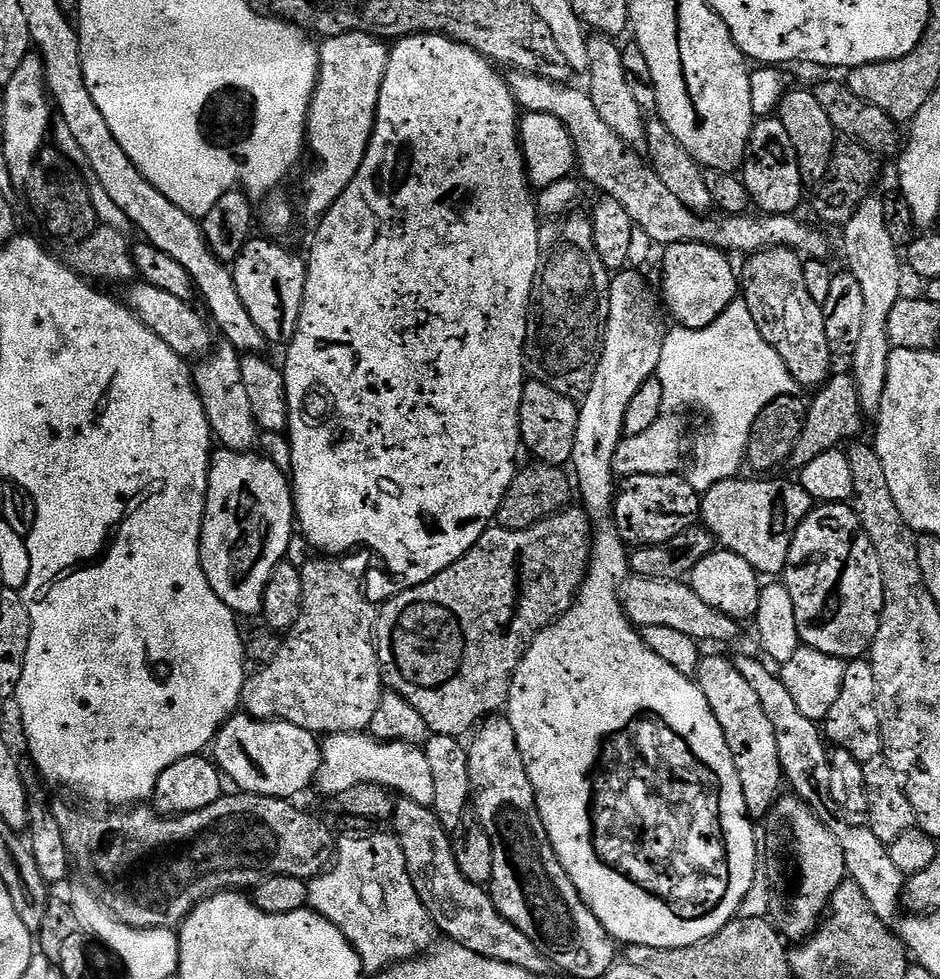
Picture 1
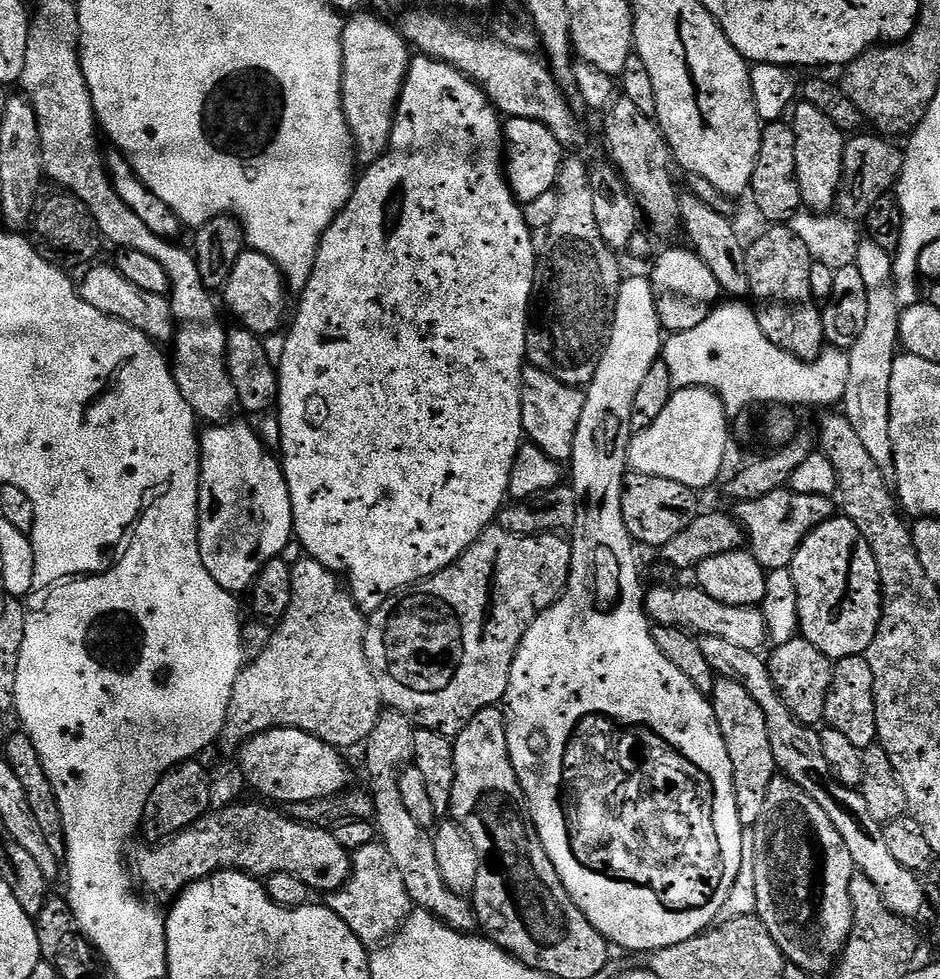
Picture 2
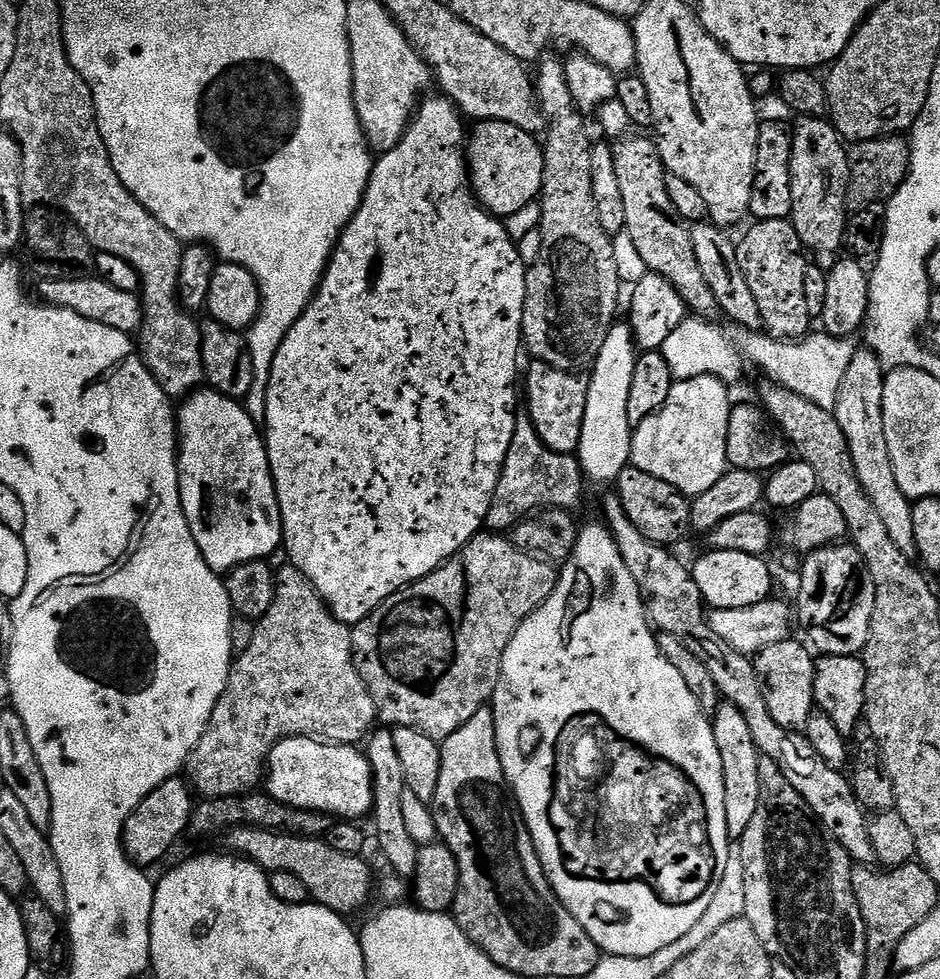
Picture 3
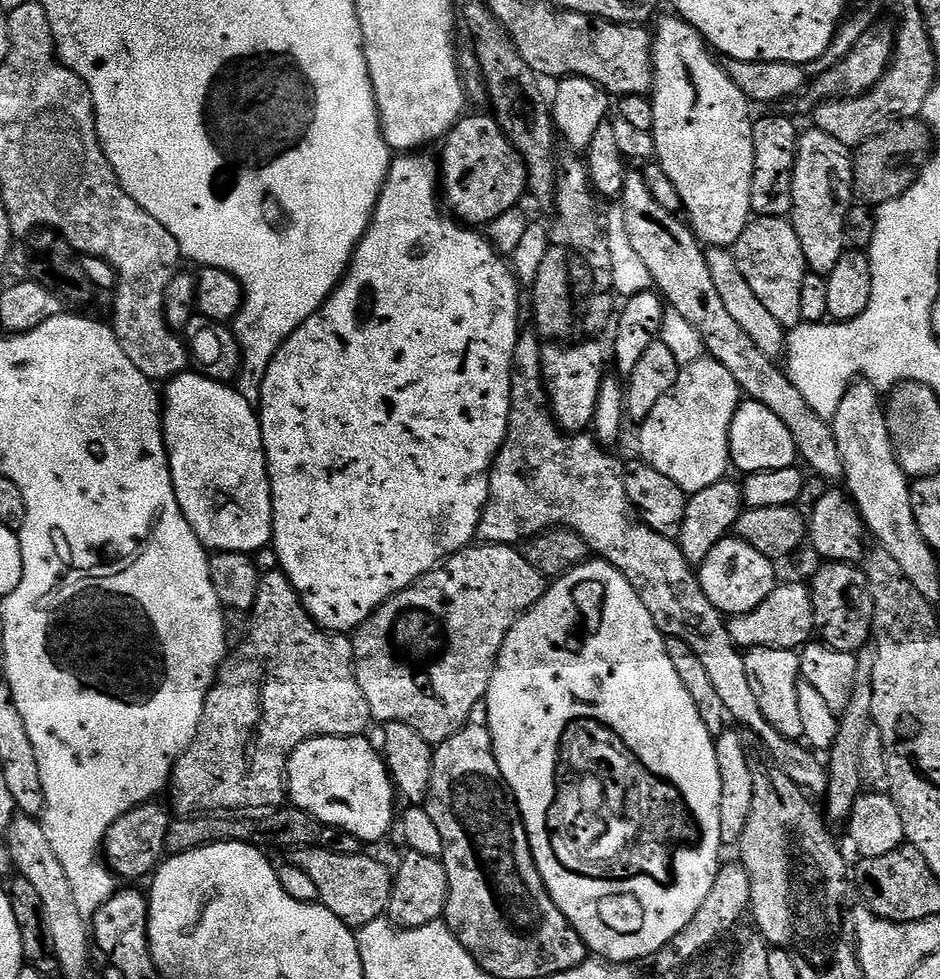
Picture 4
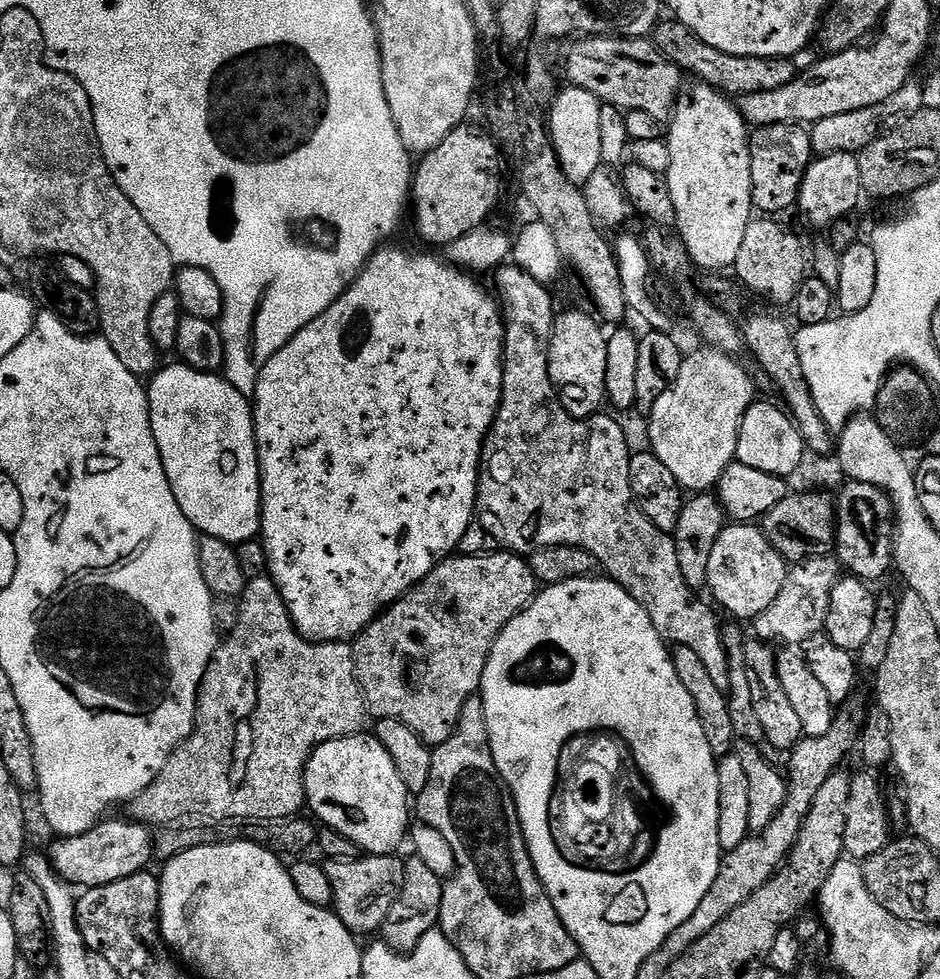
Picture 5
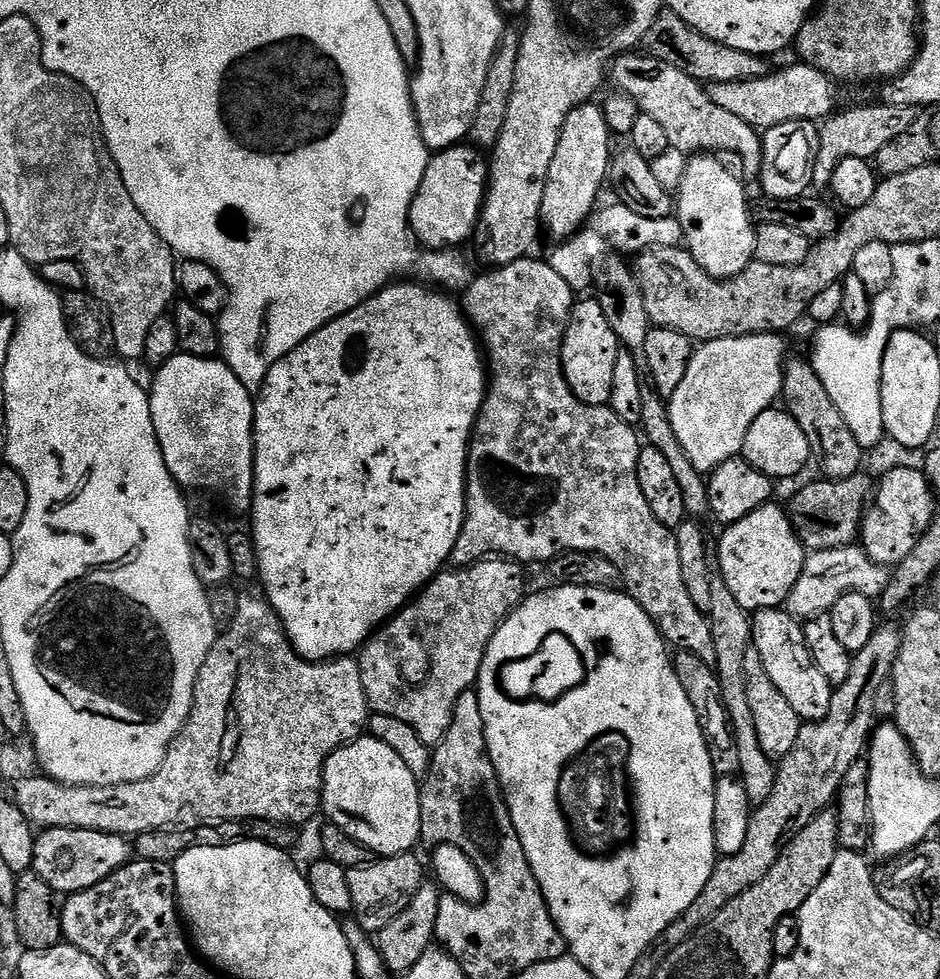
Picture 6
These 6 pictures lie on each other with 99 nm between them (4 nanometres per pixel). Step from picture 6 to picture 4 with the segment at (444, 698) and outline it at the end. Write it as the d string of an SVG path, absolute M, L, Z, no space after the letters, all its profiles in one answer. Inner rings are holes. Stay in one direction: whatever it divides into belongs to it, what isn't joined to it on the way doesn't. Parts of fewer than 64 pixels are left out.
M480 542L475 546L462 549L455 556L448 557L443 564L420 577L415 584L411 584L406 590L402 590L398 595L389 598L367 622L355 629L354 635L351 637L354 658L356 659L356 677L368 698L368 705L372 707L373 717L380 722L410 726L414 730L418 730L418 734L422 734L424 740L427 740L433 746L439 746L443 740L448 740L456 732L461 732L473 719L472 711L479 704L481 707L482 701L487 697L492 675L496 673L496 663L500 657L502 646L508 637L508 632L519 622L525 612L529 612L544 597L545 591L546 577L544 573L539 572L528 561L527 555L519 547L510 544Z

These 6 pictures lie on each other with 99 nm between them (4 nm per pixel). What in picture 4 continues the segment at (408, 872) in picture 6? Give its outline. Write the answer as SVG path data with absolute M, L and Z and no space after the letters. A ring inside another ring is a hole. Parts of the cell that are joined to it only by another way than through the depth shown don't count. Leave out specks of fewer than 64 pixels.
M324 847L303 849L298 860L299 867L304 868L320 888L320 900L324 907L349 926L363 926L381 919L389 911L392 902L393 869L388 869L382 861L367 854L355 856Z

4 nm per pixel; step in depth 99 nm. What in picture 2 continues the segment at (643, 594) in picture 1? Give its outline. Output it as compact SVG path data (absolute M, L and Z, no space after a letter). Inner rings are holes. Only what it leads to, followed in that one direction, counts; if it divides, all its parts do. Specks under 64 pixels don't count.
M699 586L692 588L651 588L647 589L644 597L644 611L649 621L660 626L683 628L693 633L713 635L722 638L731 645L742 646L745 650L759 653L766 644L768 628L764 624L764 616L759 607L726 606L718 602L718 598L710 598Z

